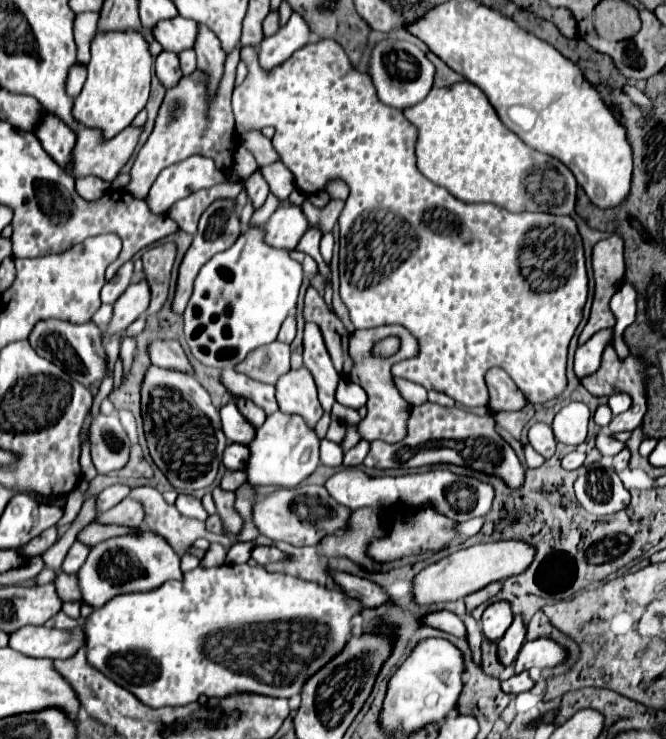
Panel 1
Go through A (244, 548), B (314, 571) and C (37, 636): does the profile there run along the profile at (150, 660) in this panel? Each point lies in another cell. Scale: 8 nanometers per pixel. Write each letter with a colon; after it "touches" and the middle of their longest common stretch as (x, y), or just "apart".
A: touches (235, 563)
B: touches (294, 575)
C: touches (84, 635)

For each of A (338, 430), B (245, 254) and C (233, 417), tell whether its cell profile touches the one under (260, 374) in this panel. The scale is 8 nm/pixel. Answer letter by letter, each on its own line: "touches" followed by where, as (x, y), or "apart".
A: apart
B: touches (254, 349)
C: apart

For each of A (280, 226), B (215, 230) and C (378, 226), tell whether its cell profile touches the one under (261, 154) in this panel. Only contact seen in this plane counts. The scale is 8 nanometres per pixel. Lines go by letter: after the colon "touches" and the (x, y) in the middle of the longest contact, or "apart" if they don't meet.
A: apart
B: apart
C: touches (274, 150)

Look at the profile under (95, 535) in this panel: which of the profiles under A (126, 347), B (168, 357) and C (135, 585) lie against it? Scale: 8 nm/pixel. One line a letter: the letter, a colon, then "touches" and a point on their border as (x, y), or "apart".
A: apart
B: apart
C: touches (117, 536)

